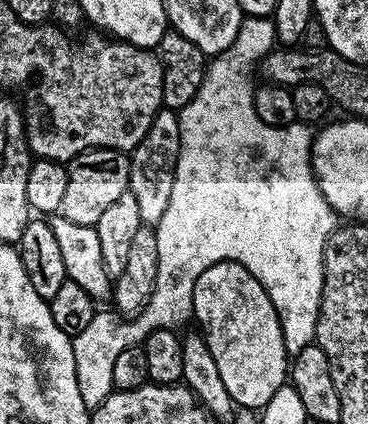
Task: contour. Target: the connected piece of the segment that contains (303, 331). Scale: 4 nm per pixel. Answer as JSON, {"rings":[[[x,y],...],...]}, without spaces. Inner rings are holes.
{"rings":[[[243,17],[238,29],[238,35],[233,44],[223,54],[209,59],[206,75],[200,84],[200,92],[196,92],[196,96],[183,110],[177,111],[178,123],[180,124],[180,156],[176,160],[176,172],[172,180],[172,196],[168,196],[168,208],[164,211],[164,216],[160,216],[160,220],[154,230],[154,235],[156,236],[156,253],[160,255],[160,260],[156,264],[156,288],[152,292],[148,304],[138,314],[127,317],[125,320],[118,320],[122,322],[114,322],[115,315],[113,313],[110,313],[111,315],[102,314],[102,312],[95,313],[92,324],[88,324],[88,328],[84,328],[84,332],[75,334],[72,338],[74,343],[74,359],[76,360],[76,380],[80,384],[80,396],[84,396],[84,404],[88,408],[93,408],[101,404],[114,390],[114,385],[112,384],[112,363],[115,362],[116,356],[120,356],[120,352],[124,352],[124,348],[140,346],[142,341],[152,332],[156,332],[157,330],[174,330],[175,328],[179,328],[178,326],[184,325],[186,321],[188,323],[191,321],[194,313],[196,280],[200,280],[200,276],[204,271],[212,268],[212,264],[216,264],[217,262],[239,262],[241,266],[248,268],[248,272],[252,272],[252,276],[256,276],[256,280],[260,280],[260,284],[268,292],[268,296],[278,313],[278,319],[284,332],[284,344],[286,345],[287,355],[293,356],[298,354],[300,348],[309,346],[314,342],[314,333],[316,332],[318,313],[320,312],[320,300],[322,299],[322,261],[324,260],[324,248],[326,247],[328,236],[336,229],[336,215],[333,208],[328,204],[328,200],[324,200],[324,196],[318,187],[318,179],[314,177],[314,168],[310,164],[310,149],[314,143],[315,131],[307,123],[297,120],[290,126],[273,127],[270,124],[264,124],[264,120],[260,120],[260,116],[256,116],[256,108],[254,107],[254,91],[256,89],[254,74],[256,78],[256,64],[261,63],[262,59],[271,50],[275,49],[277,42],[278,37],[276,36],[273,17]]]}

